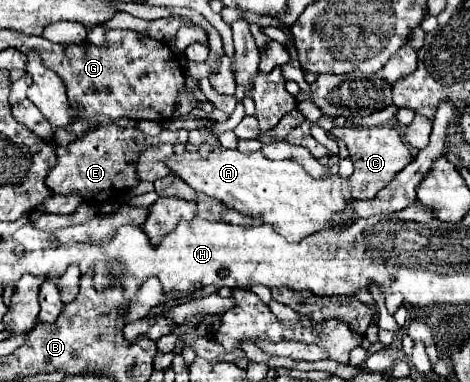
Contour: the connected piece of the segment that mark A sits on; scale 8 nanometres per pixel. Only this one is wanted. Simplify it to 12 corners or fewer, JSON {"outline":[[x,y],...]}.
{"outline":[[184,151],[166,165],[194,191],[288,241],[354,203],[350,179],[296,159]]}

